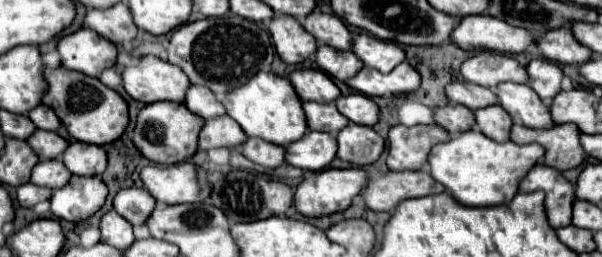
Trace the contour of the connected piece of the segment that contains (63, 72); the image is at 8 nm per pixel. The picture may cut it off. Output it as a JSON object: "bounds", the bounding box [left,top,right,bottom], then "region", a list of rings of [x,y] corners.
{"bounds":[42,67,128,145],"region":[[[46,67],[44,71],[48,81],[48,93],[44,95],[42,103],[54,109],[54,113],[58,113],[60,121],[66,125],[68,133],[74,139],[94,145],[108,145],[122,137],[122,133],[128,127],[128,103],[114,89],[106,87],[94,77],[64,67],[58,69]]]}

